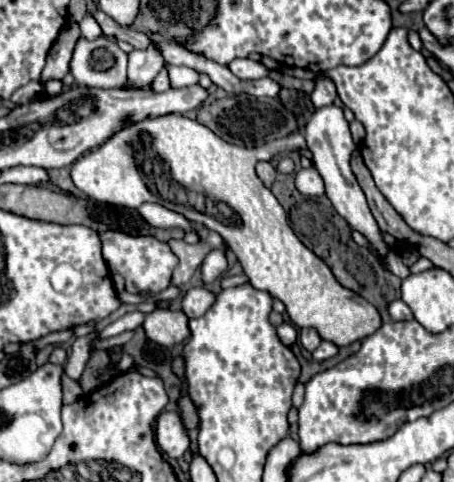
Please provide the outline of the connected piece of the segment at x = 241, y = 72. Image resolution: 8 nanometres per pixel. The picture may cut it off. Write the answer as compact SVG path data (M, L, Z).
M235 59L227 67L239 79L263 79L269 75L269 69L263 63L253 61L253 59Z

